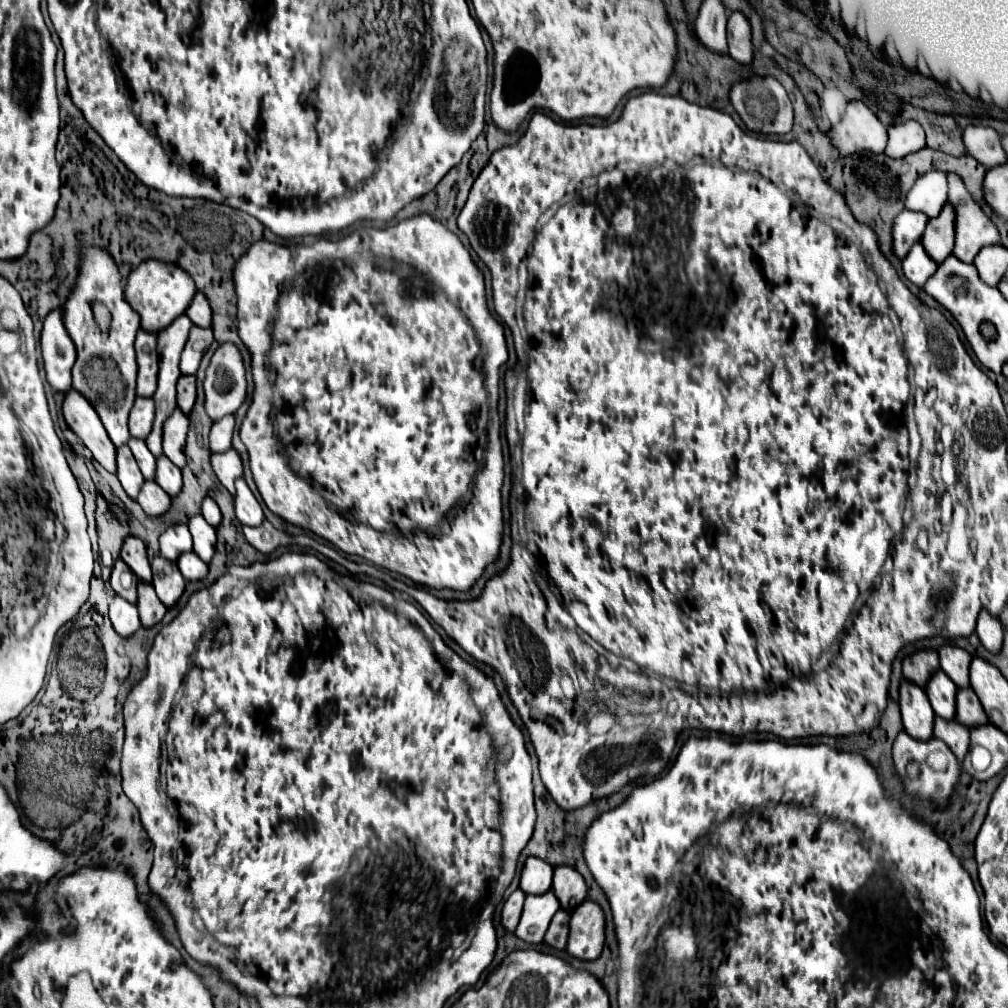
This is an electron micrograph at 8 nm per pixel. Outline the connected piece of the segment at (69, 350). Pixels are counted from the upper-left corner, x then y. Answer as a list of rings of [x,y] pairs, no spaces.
[[[54,309],[42,329],[42,355],[44,355],[44,369],[46,379],[54,391],[66,393],[70,389],[70,371],[76,361],[76,349],[64,323],[60,319],[60,309]]]

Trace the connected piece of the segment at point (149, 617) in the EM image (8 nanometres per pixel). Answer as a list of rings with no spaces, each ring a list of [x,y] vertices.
[[[144,581],[138,583],[138,603],[136,605],[138,605],[144,627],[152,627],[160,623],[166,613],[166,605],[158,599],[152,583],[144,583]]]

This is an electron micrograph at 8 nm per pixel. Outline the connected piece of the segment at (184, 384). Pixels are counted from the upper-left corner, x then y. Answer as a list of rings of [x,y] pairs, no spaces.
[[[182,375],[178,379],[178,407],[184,413],[190,413],[196,401],[196,377],[194,375]]]

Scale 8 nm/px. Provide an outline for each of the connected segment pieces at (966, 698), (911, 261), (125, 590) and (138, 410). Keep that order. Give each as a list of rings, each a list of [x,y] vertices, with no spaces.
[[[972,687],[958,689],[958,695],[956,695],[956,719],[960,719],[960,723],[964,723],[966,727],[976,727],[976,725],[988,723],[984,707],[982,707],[982,703],[980,703],[980,699],[974,693]]]
[[[916,243],[902,261],[902,271],[906,279],[918,287],[922,287],[936,269],[938,269],[938,263],[924,251],[922,243]]]
[[[118,559],[112,567],[112,579],[110,579],[110,585],[116,591],[116,595],[136,603],[136,583],[138,577],[130,571],[130,567],[122,559]]]
[[[138,397],[132,411],[130,411],[130,435],[146,439],[148,431],[152,429],[154,421],[154,399],[152,397]]]

